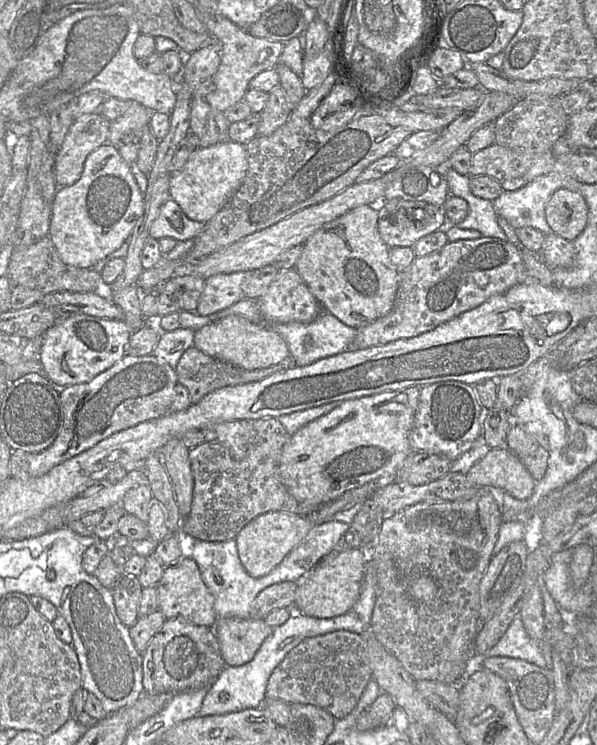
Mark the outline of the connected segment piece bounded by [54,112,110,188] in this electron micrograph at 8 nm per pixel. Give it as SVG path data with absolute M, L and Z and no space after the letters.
M99 112L73 120L61 147L54 154L54 177L59 187L77 182L87 156L108 142L110 121Z

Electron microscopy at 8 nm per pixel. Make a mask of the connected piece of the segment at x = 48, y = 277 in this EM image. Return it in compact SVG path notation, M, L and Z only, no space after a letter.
M46 236L27 248L14 248L9 263L7 276L13 285L22 285L36 289L43 294L53 292L93 292L104 295L108 285L105 285L100 273L92 268L77 268L65 264L49 238Z

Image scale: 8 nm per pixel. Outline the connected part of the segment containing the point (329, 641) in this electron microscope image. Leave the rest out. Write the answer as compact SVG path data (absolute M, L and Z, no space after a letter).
M338 630L306 638L293 648L270 675L265 699L281 700L287 704L314 705L332 714L335 720L343 719L354 710L371 679L373 679L373 676L365 636L346 630Z

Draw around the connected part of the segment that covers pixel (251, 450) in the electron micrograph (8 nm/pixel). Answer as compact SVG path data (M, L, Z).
M278 419L247 421L251 421L250 434L243 459L234 460L228 449L217 442L203 442L189 450L194 480L193 499L190 513L182 518L181 535L196 540L222 542L234 539L247 523L260 514L285 511L309 516L321 506L297 501L282 482L279 462L290 435Z

